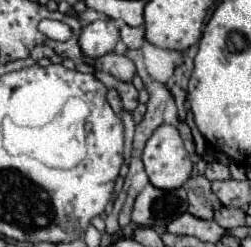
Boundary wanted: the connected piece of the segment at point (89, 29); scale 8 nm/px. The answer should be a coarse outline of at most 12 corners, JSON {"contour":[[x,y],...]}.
{"contour":[[111,19],[89,23],[79,35],[91,59],[111,53],[119,27]]}

